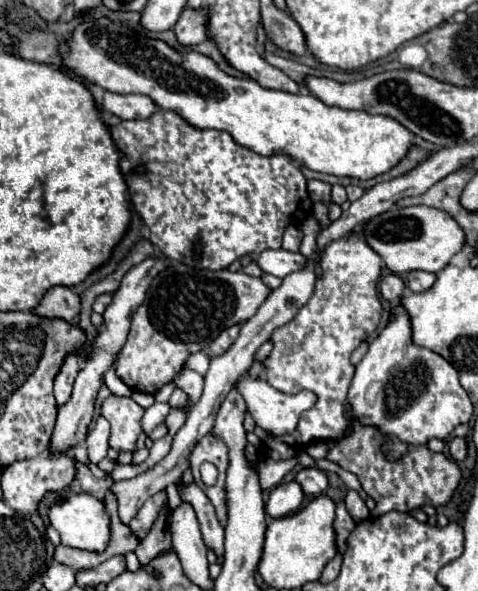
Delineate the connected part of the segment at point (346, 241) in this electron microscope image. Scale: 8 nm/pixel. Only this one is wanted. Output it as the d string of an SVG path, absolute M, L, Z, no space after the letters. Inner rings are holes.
M365 223L359 231L329 243L321 253L323 277L315 283L315 293L309 303L297 313L293 321L277 327L271 335L275 347L265 363L265 379L271 387L283 393L299 393L311 389L317 395L317 403L301 413L297 431L287 437L279 437L291 447L305 447L311 441L337 441L343 437L349 421L353 419L351 405L347 401L347 389L353 379L355 367L349 357L353 349L375 333L383 307L377 293L381 277L381 257L365 241Z

